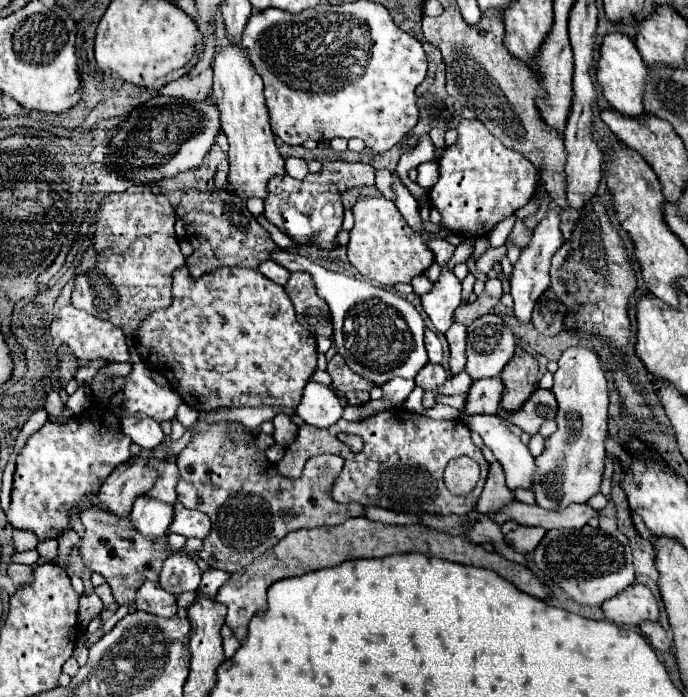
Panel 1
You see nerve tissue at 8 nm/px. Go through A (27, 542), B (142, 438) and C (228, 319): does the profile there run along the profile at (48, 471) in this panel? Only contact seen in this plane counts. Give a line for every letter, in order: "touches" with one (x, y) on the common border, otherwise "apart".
A: touches (29, 531)
B: touches (132, 415)
C: touches (175, 391)

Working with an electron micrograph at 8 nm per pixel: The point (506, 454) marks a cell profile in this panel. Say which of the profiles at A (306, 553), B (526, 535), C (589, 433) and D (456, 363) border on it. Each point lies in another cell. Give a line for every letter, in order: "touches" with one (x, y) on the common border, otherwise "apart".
A: apart
B: apart
C: touches (534, 473)
D: apart

